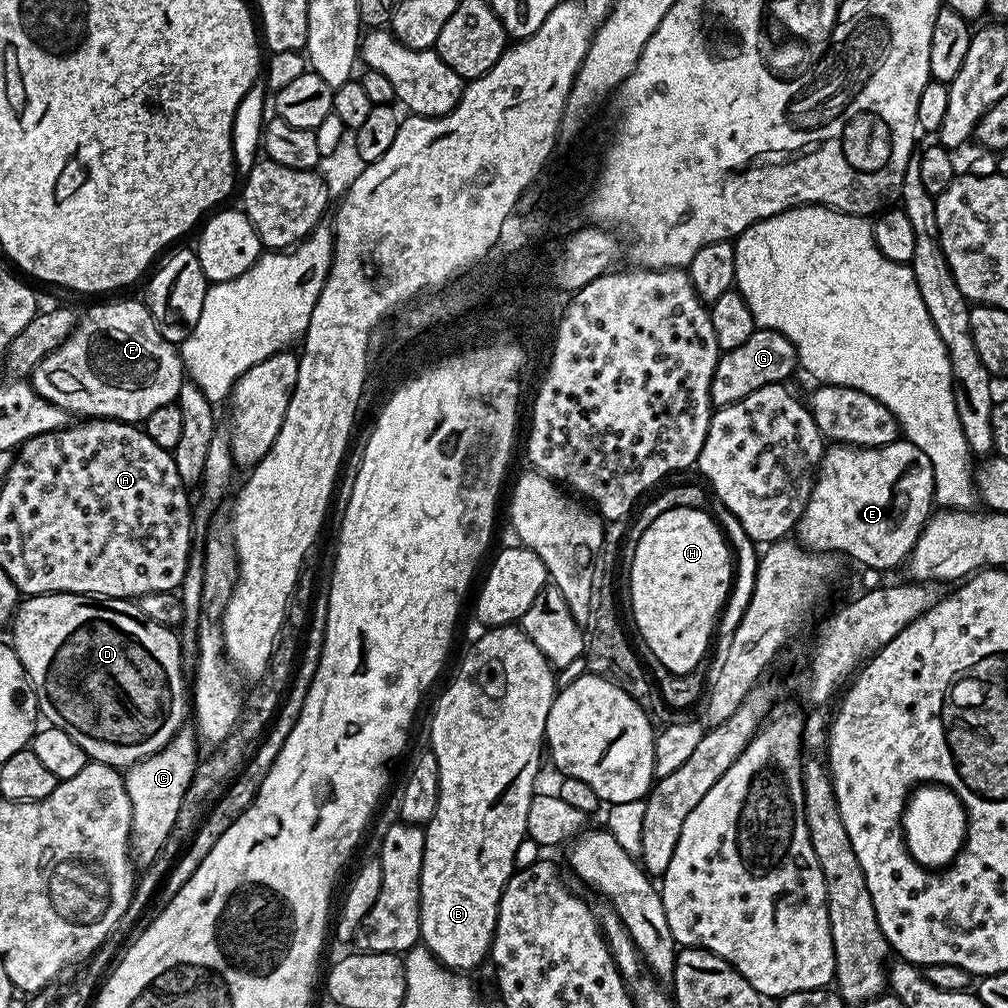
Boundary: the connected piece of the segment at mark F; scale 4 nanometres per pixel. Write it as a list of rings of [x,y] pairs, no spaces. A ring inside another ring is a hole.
[[[112,300],[109,304],[96,304],[76,321],[76,328],[68,340],[59,344],[47,358],[30,373],[34,391],[51,404],[64,408],[69,414],[84,411],[92,418],[122,420],[125,424],[142,422],[154,410],[173,403],[181,385],[186,382],[184,362],[177,345],[166,342],[156,329],[147,303],[140,300]]]

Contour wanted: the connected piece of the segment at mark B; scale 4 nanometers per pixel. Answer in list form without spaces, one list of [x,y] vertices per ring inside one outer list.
[[[492,626],[487,629],[485,636],[476,640],[476,645],[464,656],[452,685],[440,696],[436,709],[432,712],[432,729],[428,736],[432,739],[430,751],[438,762],[438,806],[432,819],[424,828],[424,853],[422,854],[422,874],[420,875],[420,940],[423,947],[428,948],[440,963],[461,974],[471,973],[471,968],[476,968],[480,963],[489,959],[492,950],[492,939],[496,933],[498,922],[498,908],[502,902],[502,892],[506,882],[512,877],[518,867],[520,843],[528,835],[527,814],[530,811],[531,798],[537,791],[536,775],[540,772],[540,755],[545,755],[546,718],[550,714],[550,706],[554,702],[558,691],[558,676],[542,650],[534,644],[531,638],[519,626]]]

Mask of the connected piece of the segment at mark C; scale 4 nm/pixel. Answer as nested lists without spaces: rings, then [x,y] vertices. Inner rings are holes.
[[[182,726],[162,750],[139,760],[124,774],[124,785],[130,795],[131,838],[129,852],[137,866],[148,866],[167,842],[175,824],[179,823],[182,798],[192,781],[200,758],[200,746],[195,729]]]

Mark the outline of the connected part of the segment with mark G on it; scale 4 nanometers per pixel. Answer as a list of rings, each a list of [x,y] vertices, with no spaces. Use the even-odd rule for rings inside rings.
[[[757,328],[750,338],[746,338],[746,342],[742,342],[742,346],[734,346],[734,350],[720,353],[720,361],[712,379],[712,399],[721,405],[732,404],[746,398],[746,394],[754,394],[754,390],[762,386],[787,381],[787,376],[797,371],[797,368],[796,351],[792,343],[773,328]]]

